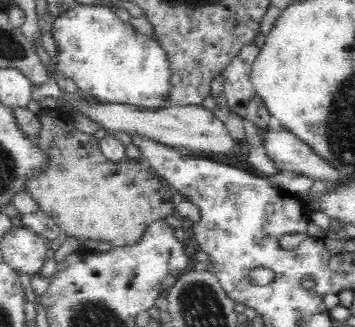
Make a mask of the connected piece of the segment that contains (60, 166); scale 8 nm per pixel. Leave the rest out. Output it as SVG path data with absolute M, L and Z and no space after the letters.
M57 106L51 110L51 118L43 120L43 128L39 132L39 147L53 155L53 166L47 174L41 174L37 180L29 184L29 193L41 205L62 230L62 235L71 236L80 243L95 240L105 242L107 246L127 248L139 244L145 236L147 228L156 220L165 219L176 214L172 194L166 183L156 176L151 169L135 156L126 154L117 162L108 159L99 146L99 139L93 135L79 131L73 125L73 112L65 107Z

